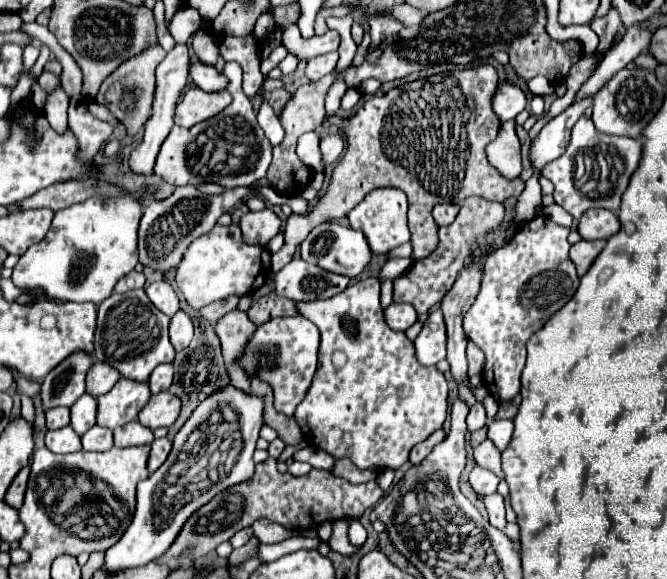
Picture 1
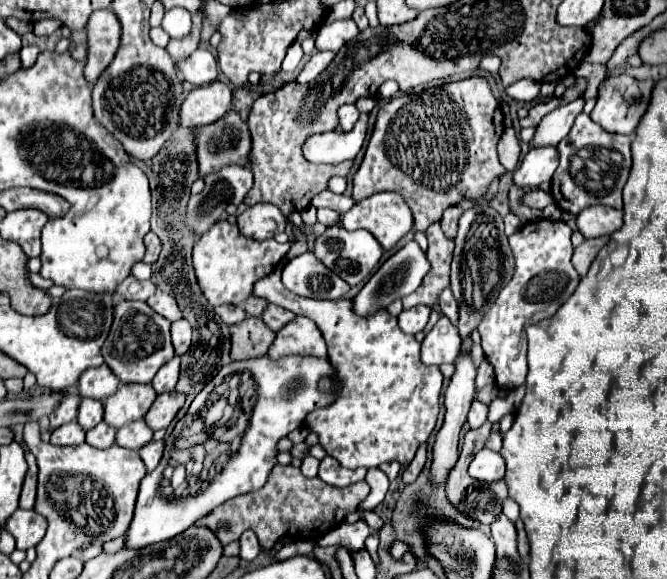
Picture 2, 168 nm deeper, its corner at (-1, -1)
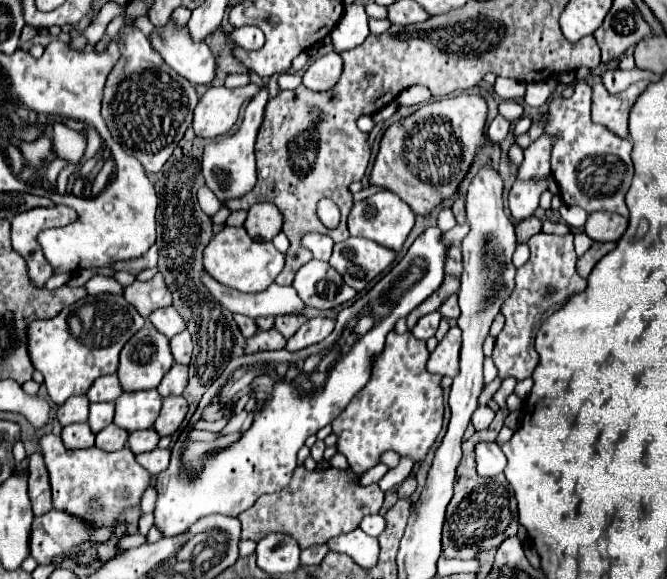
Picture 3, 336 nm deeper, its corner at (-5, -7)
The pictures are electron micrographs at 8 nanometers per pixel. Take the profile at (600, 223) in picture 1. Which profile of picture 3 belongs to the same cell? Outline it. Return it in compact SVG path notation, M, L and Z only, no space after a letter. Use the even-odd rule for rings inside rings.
M591 213L585 223L585 233L593 241L619 241L619 237L627 229L627 219L617 213Z

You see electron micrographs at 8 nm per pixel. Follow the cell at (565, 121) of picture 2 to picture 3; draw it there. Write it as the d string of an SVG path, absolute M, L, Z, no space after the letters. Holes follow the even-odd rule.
M541 135L537 141L533 141L525 149L525 159L519 167L519 179L531 179L531 177L543 177L549 175L549 157L551 157L551 147L555 145L555 137L551 135Z

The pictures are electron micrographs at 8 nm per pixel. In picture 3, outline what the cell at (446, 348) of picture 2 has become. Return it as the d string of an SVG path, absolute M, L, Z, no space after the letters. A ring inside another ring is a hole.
M451 327L427 361L429 373L455 377L459 373L459 347L461 347L461 329Z

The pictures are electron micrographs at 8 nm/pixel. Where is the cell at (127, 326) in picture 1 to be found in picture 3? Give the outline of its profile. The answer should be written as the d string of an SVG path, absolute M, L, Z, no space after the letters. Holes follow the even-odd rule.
M151 321L145 323L143 329L139 329L121 349L121 355L119 355L119 369L117 369L117 375L119 375L119 381L121 381L121 387L125 391L141 391L141 389L155 389L159 385L159 381L163 379L163 375L167 373L167 369L171 369L173 365L173 357L171 357L171 349L169 349L169 339L159 333Z

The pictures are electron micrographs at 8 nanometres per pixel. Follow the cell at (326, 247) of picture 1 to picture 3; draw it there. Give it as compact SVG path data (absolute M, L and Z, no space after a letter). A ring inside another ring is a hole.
M349 237L333 245L329 265L343 277L347 285L363 291L379 273L383 273L395 259L395 253L369 239Z

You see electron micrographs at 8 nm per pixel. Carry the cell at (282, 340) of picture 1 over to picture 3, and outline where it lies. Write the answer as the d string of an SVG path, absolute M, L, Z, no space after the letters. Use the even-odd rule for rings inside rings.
M327 317L309 319L309 321L305 321L303 327L299 327L299 331L291 339L287 339L285 349L287 351L299 351L299 349L305 349L309 345L323 341L333 331L333 325L335 325L335 321L327 319Z

